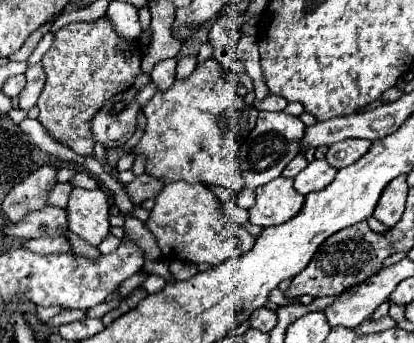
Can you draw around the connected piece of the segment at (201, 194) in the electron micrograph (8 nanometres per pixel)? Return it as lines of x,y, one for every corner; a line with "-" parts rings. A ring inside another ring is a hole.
177,181
165,185
159,197
155,197
155,207
145,225
157,237
163,257
171,261
185,259
191,263
217,265
225,259
243,255
243,251
247,253
255,245
255,237
251,237
241,225
229,221
221,211
219,199
201,183
189,185

